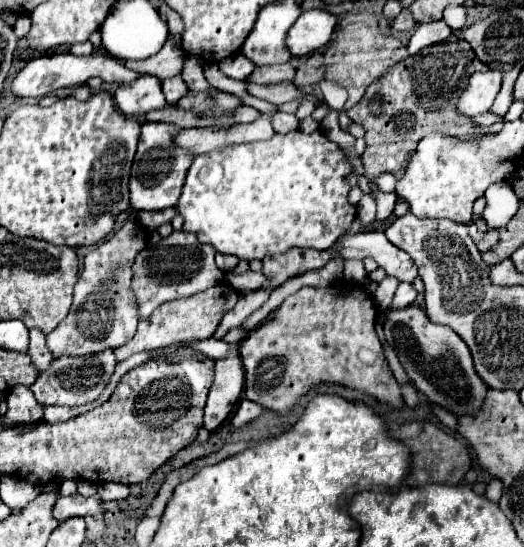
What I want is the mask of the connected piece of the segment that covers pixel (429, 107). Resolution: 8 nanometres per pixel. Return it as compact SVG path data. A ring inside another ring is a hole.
M442 41L426 51L420 51L418 55L406 57L402 63L390 67L380 79L376 79L364 93L364 97L348 109L348 117L356 123L360 123L366 129L366 153L362 155L362 163L366 167L366 177L374 179L384 171L392 171L396 177L404 175L404 167L408 161L408 155L416 151L416 145L420 139L424 139L430 133L444 133L450 137L466 137L480 131L480 127L474 127L470 117L464 117L456 111L456 103L460 93L466 89L468 79L476 71L486 71L488 67L476 57L472 47L466 41Z

